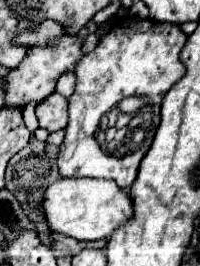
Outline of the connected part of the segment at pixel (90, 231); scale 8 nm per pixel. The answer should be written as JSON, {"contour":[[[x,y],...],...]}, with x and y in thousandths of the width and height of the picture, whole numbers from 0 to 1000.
{"contour":[[[305,669],[225,714],[215,789],[265,872],[445,910],[545,895],[585,850],[645,835],[645,820],[665,820],[665,752],[645,744],[645,722],[605,714],[565,677]]]}

